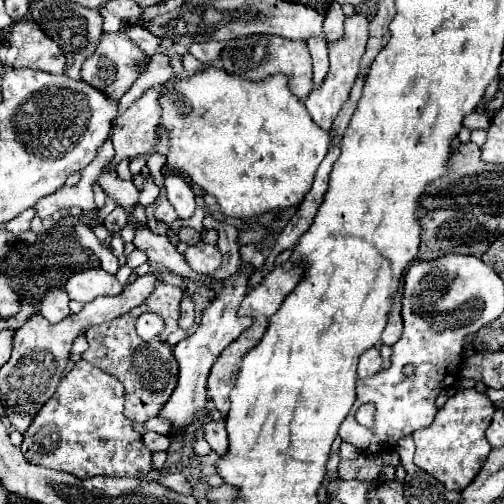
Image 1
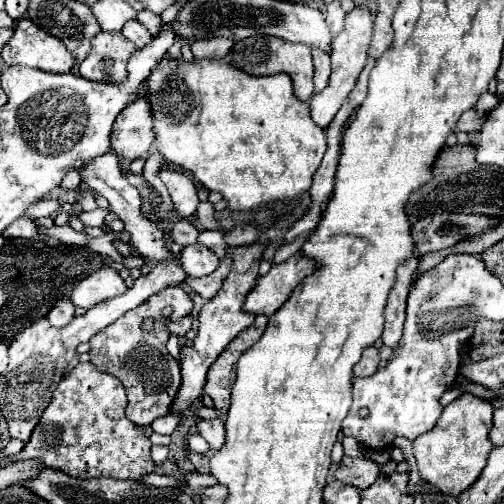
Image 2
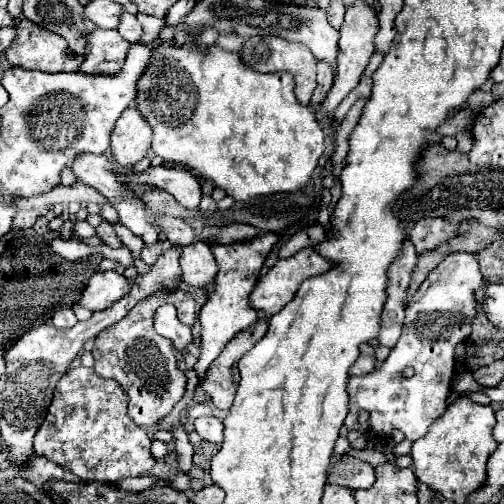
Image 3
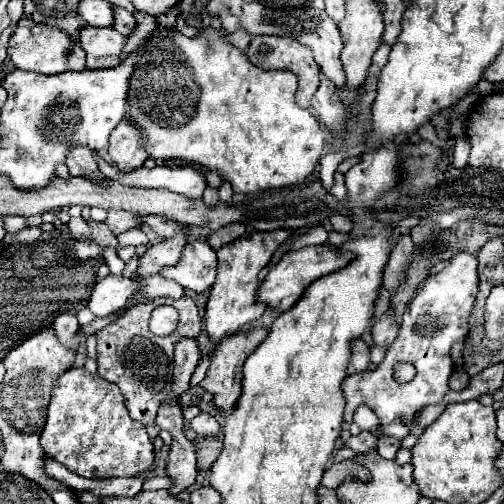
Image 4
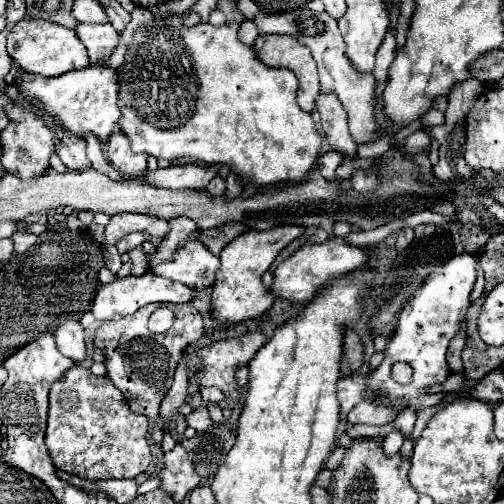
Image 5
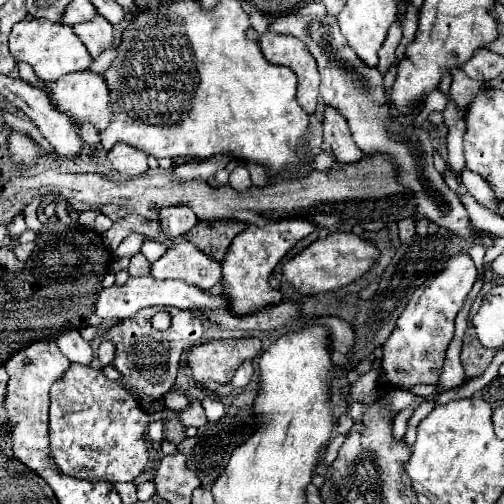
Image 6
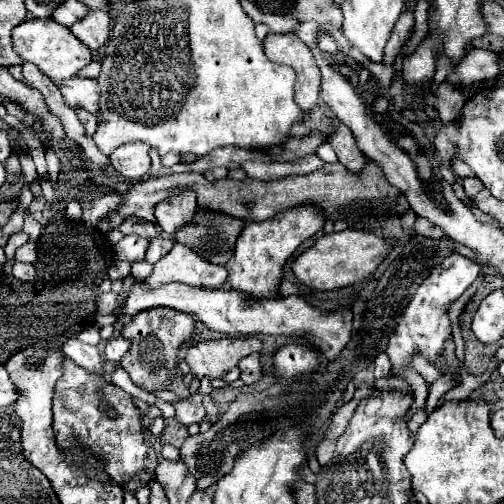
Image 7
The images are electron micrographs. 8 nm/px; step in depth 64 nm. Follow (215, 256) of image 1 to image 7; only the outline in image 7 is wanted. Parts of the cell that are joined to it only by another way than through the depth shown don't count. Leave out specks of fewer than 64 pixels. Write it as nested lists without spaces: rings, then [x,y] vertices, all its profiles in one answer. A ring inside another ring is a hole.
[[[184,244],[174,248],[154,264],[154,272],[144,280],[146,288],[160,288],[170,282],[182,282],[198,288],[222,288],[228,270],[224,266],[210,264],[194,254]]]

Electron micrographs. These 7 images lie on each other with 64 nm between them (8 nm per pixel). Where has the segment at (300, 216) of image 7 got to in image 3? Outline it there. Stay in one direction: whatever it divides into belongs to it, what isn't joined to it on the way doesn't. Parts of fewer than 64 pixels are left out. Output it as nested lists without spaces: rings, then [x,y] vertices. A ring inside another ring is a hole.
[[[258,234],[252,240],[240,242],[240,244],[212,244],[214,238],[208,238],[206,242],[212,246],[212,252],[216,256],[218,262],[218,276],[216,276],[216,286],[214,292],[210,294],[208,302],[202,306],[200,310],[200,324],[202,324],[202,350],[200,350],[200,358],[196,364],[196,372],[200,378],[204,378],[206,368],[218,358],[218,354],[222,352],[222,348],[244,328],[252,326],[260,314],[258,310],[254,310],[250,306],[250,292],[254,290],[256,282],[258,282],[258,272],[264,266],[266,256],[272,252],[272,246],[280,240],[280,234]]]

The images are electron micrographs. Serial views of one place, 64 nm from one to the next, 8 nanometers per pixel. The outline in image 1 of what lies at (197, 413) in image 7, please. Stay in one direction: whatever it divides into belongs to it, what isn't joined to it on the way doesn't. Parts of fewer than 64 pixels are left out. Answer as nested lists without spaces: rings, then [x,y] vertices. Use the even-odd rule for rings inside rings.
[[[210,420],[202,426],[202,430],[204,430],[204,438],[212,446],[212,450],[218,456],[224,456],[228,450],[228,436],[226,436],[226,428],[224,428],[224,420]]]

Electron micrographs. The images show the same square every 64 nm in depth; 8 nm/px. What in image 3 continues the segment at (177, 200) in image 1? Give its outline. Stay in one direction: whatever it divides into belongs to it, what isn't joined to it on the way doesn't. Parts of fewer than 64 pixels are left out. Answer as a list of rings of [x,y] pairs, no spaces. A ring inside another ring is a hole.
[[[154,166],[144,172],[130,172],[130,174],[116,172],[116,176],[120,176],[120,180],[124,180],[126,184],[148,184],[154,188],[164,188],[166,192],[176,196],[176,200],[184,208],[196,208],[202,200],[202,186],[198,178],[186,168]]]

